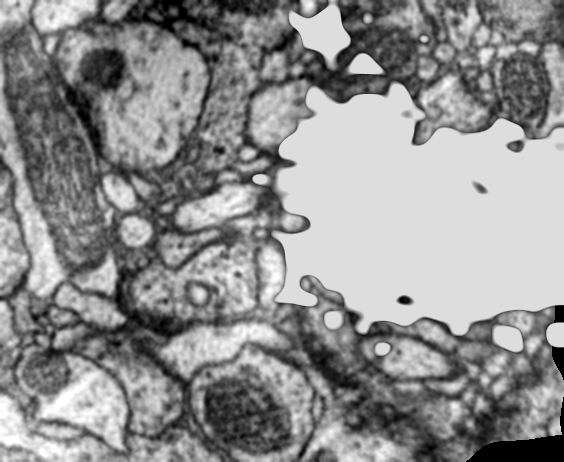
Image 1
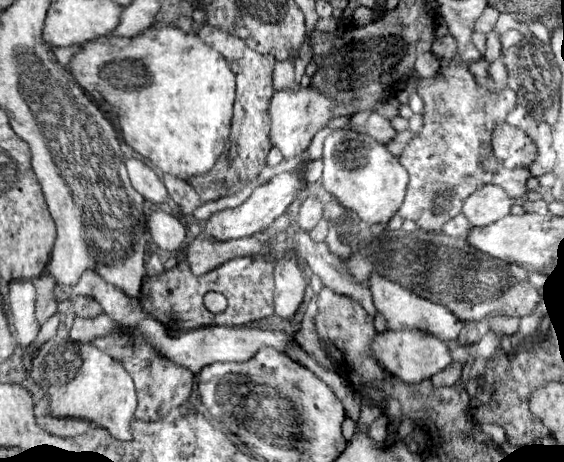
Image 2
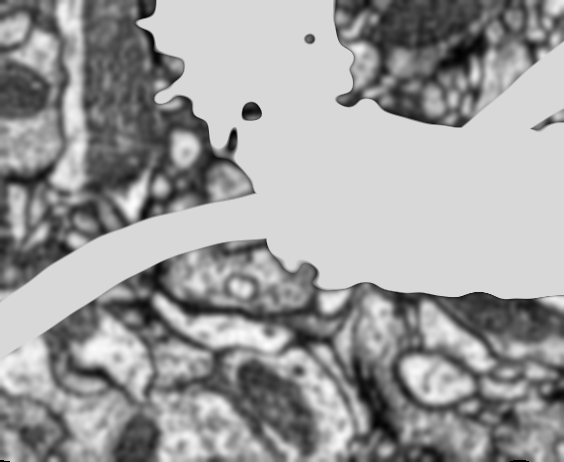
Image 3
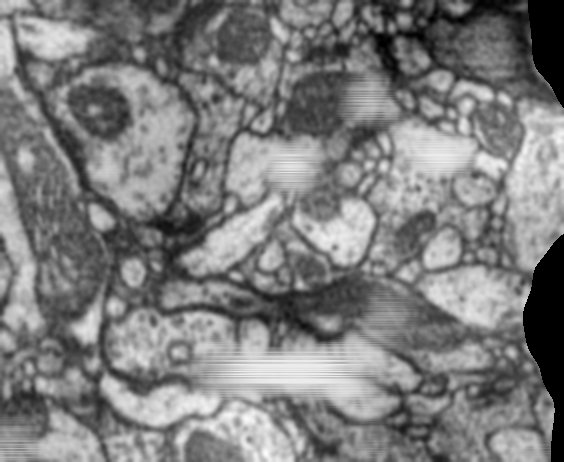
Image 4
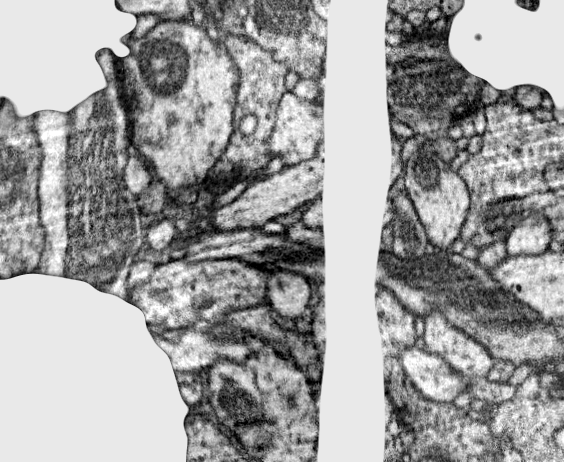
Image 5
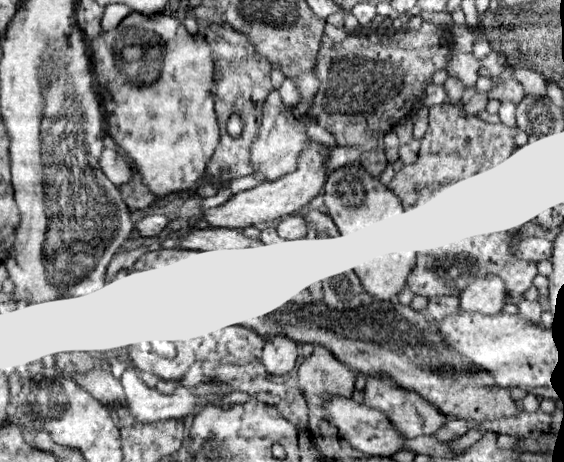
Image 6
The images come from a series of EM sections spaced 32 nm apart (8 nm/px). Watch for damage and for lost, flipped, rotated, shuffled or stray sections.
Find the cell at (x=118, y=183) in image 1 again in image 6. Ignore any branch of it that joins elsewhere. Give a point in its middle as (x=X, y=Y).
(x=114, y=165)

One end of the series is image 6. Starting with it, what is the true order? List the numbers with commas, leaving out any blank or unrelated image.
6, 5, 4, 3, 2, 1

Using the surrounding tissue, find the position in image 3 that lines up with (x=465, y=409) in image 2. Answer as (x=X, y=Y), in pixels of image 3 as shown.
(x=488, y=439)

